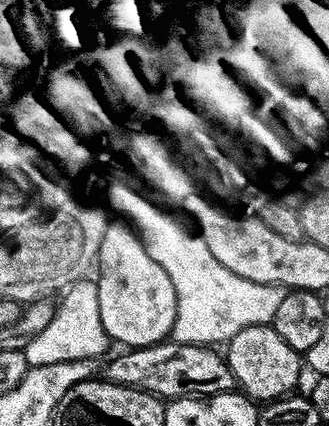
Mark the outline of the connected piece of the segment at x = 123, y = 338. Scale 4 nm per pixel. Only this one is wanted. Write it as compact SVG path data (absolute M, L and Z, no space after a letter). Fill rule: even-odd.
M120 219L109 220L102 235L98 258L100 277L95 278L98 289L98 308L106 335L120 347L141 349L143 345L157 345L178 325L178 306L174 283L162 271L140 242L140 235L131 224Z

